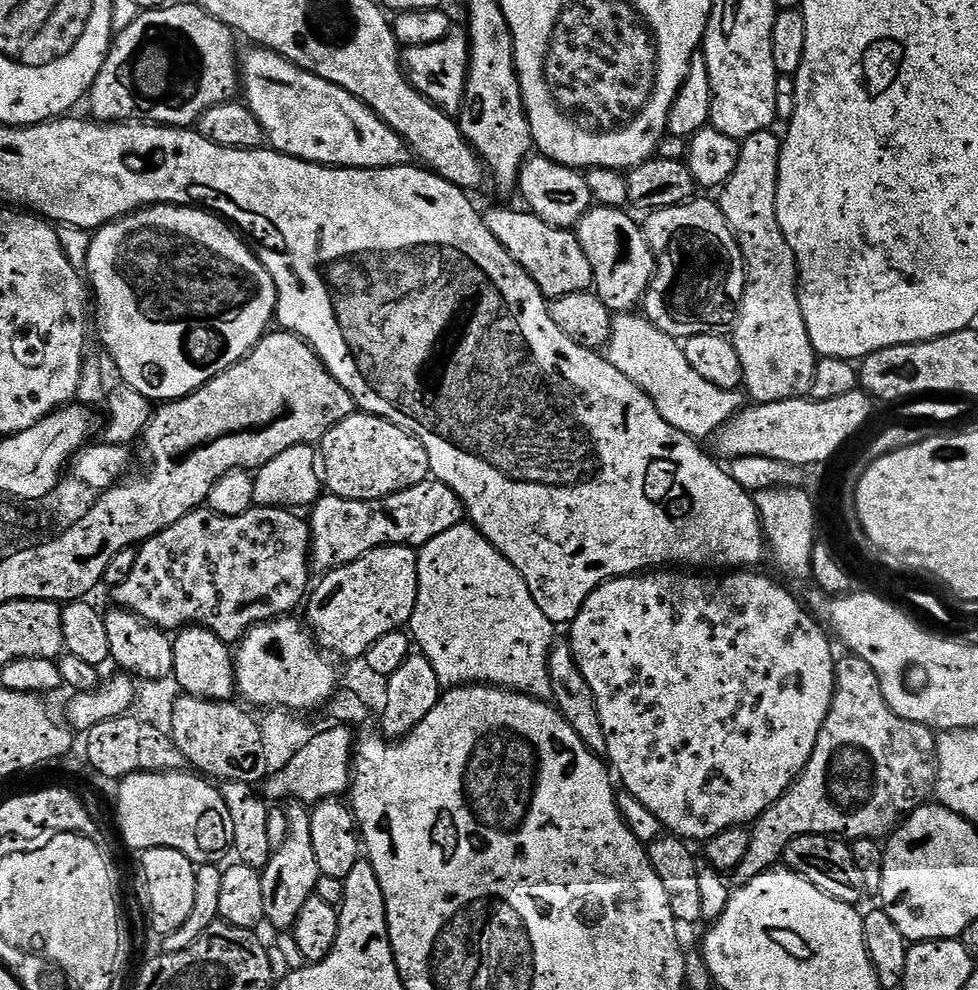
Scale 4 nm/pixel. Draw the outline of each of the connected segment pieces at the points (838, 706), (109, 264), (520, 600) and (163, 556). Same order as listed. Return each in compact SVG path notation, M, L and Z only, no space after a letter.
M851 654L845 655L845 660L841 659L836 665L836 693L832 699L832 705L828 711L826 722L822 726L822 730L818 734L818 742L814 754L810 754L810 762L800 771L800 776L786 790L786 794L782 794L782 798L778 798L778 802L774 802L774 806L770 806L765 810L751 825L750 846L746 849L746 854L742 857L742 862L738 862L734 873L735 883L737 885L750 882L754 878L758 878L758 874L768 871L769 868L777 867L781 863L786 846L790 846L790 842L799 836L806 834L818 834L819 836L834 836L843 838L849 842L858 838L870 838L871 840L880 840L887 837L903 821L904 817L916 808L920 808L924 804L929 803L930 797L933 795L936 786L936 736L933 729L928 728L924 724L918 722L910 722L906 718L896 716L894 710L890 710L890 706L886 702L886 698L880 689L880 679L874 674L872 667L866 662L862 662L862 658Z
M153 204L150 208L142 208L138 212L132 212L129 216L121 216L119 220L112 221L111 224L105 224L104 227L95 229L94 235L91 237L91 244L89 246L88 263L86 267L86 276L90 281L91 291L94 293L94 328L100 331L100 340L104 343L103 351L109 352L112 355L112 360L116 363L116 368L120 371L119 378L125 385L132 387L146 397L151 402L171 402L180 400L184 396L190 395L191 392L196 392L202 385L209 384L214 377L222 374L230 366L234 366L241 360L242 357L247 356L252 351L253 346L261 340L262 337L268 335L270 329L274 324L274 317L276 314L276 287L274 286L274 278L270 278L270 274L266 270L266 266L262 266L262 262L252 251L251 247L246 243L245 237L241 235L237 229L233 228L227 220L219 217L214 212L207 211L203 208L193 208L191 206L181 206L178 204Z
M465 522L454 526L450 530L446 530L446 534L438 534L438 538L430 538L430 542L426 542L423 548L419 549L416 561L418 562L418 598L416 599L416 605L414 606L414 614L412 615L412 623L410 625L410 636L414 641L415 647L418 649L419 655L425 656L431 664L434 666L434 674L438 674L438 682L445 689L459 688L465 684L490 684L498 688L511 688L513 692L527 692L529 696L533 696L535 700L552 700L552 683L548 677L548 655L552 649L554 641L557 639L556 632L558 632L557 625L550 622L550 618L546 618L546 614L542 614L542 610L538 610L538 602L534 602L534 594L530 594L530 586L526 586L526 582L522 578L522 574L515 566L509 562L506 557L503 556L499 550L488 541L483 534L481 534L477 528L473 528L471 523Z
M259 506L237 516L220 516L211 510L186 514L174 526L166 526L166 530L139 545L130 578L115 589L115 603L158 628L205 628L222 638L224 644L235 645L254 626L295 613L299 604L301 607L310 588L312 530L309 521L300 516L287 508Z

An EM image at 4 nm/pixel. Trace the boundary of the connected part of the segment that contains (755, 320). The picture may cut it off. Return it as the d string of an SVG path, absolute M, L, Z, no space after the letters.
M769 130L750 134L741 143L738 166L734 166L734 174L718 192L720 209L730 230L736 235L744 259L744 301L740 307L740 316L736 319L734 343L738 358L742 358L743 387L748 388L747 395L752 395L751 399L757 404L807 397L812 391L818 359L810 342L810 334L806 330L806 318L802 318L800 271L796 268L794 250L790 250L790 242L786 242L786 234L782 234L782 226L778 226L776 199L782 140L774 133L775 131Z

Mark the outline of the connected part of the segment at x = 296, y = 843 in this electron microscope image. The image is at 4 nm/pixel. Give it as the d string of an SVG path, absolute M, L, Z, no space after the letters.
M292 802L286 808L288 814L288 833L286 842L273 851L270 862L262 869L262 906L264 919L276 930L291 930L296 925L298 913L311 896L316 895L318 878L321 873L318 861L314 856L313 835L311 833L312 813L305 805Z

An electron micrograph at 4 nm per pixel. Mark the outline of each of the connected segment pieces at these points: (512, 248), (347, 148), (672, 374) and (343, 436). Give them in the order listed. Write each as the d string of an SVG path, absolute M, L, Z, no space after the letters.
M492 208L489 212L485 211L483 217L490 234L494 234L494 238L498 238L498 242L511 254L514 262L518 262L518 266L522 266L522 270L526 270L526 274L534 278L534 282L540 287L544 297L555 298L575 292L586 292L593 287L590 258L586 258L586 250L582 250L575 231L550 226L542 222L542 218L538 218L527 210L511 212L508 208Z
M262 47L252 51L256 52L250 53L244 61L242 96L254 118L258 118L267 143L275 151L297 156L306 162L330 164L338 168L399 168L409 163L410 149L407 142L354 94L326 82L314 72L290 63L277 52Z
M620 314L613 319L606 358L612 363L614 370L622 370L622 374L626 374L626 378L630 378L634 386L638 386L648 395L650 402L654 402L658 414L662 414L662 418L666 418L666 422L670 422L674 430L682 430L682 434L692 437L697 442L704 442L707 436L715 437L720 427L745 407L745 397L740 397L739 391L719 388L714 386L714 382L706 382L706 378L702 378L702 374L696 373L690 367L690 362L686 362L686 354L677 337L668 336L662 330L658 330L658 326L654 326L643 315Z
M361 411L347 416L324 433L323 440L318 444L318 460L322 465L323 487L331 495L347 500L380 500L383 496L401 492L410 486L418 486L418 482L429 479L430 476L428 455L418 437L381 416L370 416Z

